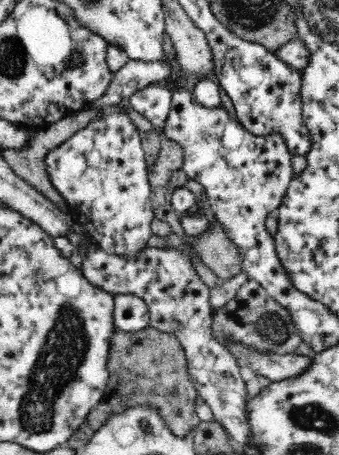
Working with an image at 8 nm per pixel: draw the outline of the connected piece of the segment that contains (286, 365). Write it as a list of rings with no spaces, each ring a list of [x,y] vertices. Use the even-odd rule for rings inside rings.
[[[223,334],[220,344],[236,358],[240,367],[250,369],[256,375],[265,375],[271,381],[280,381],[292,375],[298,375],[308,367],[310,356],[293,353],[276,353],[275,351],[262,351],[255,345],[248,345],[233,336]]]

